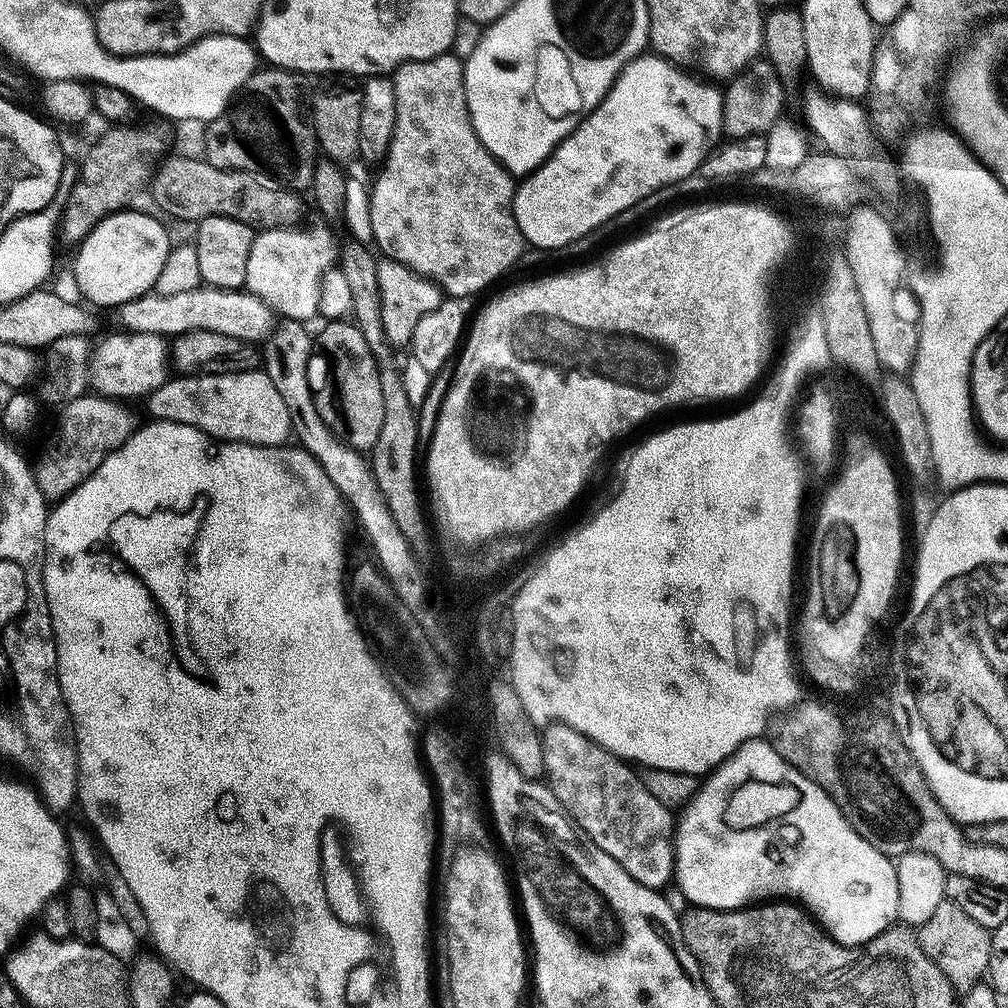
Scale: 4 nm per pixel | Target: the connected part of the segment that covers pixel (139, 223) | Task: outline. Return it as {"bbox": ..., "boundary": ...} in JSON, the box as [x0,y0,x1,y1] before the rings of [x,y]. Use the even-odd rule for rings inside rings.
{"bbox":[76,210,168,310],"boundary":[[[128,210],[123,214],[112,214],[103,219],[79,245],[76,256],[76,284],[80,292],[89,300],[89,305],[119,310],[125,304],[141,300],[155,289],[158,278],[168,261],[168,232],[152,217]],[[128,228],[137,228],[148,235],[148,240],[156,244],[160,252],[135,252],[128,248]]]}

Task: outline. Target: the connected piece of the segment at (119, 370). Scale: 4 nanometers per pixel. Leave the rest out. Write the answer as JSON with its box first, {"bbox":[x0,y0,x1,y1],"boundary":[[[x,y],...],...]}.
{"bbox":[90,334,170,402],"boundary":[[[123,334],[108,336],[95,345],[90,365],[90,384],[99,395],[117,402],[132,402],[138,396],[148,398],[170,380],[170,344],[163,336],[154,334]]]}

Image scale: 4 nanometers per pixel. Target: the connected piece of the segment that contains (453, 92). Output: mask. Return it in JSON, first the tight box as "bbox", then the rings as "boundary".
{"bbox":[372,54,526,298],"boundary":[[[449,54],[433,60],[416,60],[412,64],[404,64],[394,73],[397,96],[396,136],[393,138],[391,152],[386,161],[388,172],[381,174],[380,181],[376,184],[376,201],[372,204],[372,232],[376,235],[377,246],[397,264],[405,264],[410,271],[440,285],[441,289],[452,298],[478,297],[479,292],[486,291],[499,276],[506,275],[523,258],[524,250],[526,251],[525,239],[513,212],[518,184],[514,177],[489,154],[474,130],[464,89],[464,65],[463,59],[459,60],[456,54]]]}

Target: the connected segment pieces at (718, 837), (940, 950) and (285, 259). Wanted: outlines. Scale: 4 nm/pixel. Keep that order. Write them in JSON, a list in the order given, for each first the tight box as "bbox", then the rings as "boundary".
[{"bbox":[675,738,900,948],"boundary":[[[757,738],[746,742],[730,757],[726,763],[720,765],[701,783],[700,789],[682,809],[684,815],[684,829],[679,829],[676,841],[676,874],[675,887],[680,887],[680,892],[689,900],[689,905],[698,908],[709,908],[719,912],[738,912],[741,908],[759,905],[761,902],[795,902],[803,906],[818,921],[821,928],[832,939],[847,948],[857,948],[874,938],[878,938],[887,928],[897,923],[900,911],[898,910],[898,874],[896,865],[889,857],[880,853],[842,814],[842,810],[832,801],[830,794],[822,790],[810,778],[806,778],[767,739]]]},{"bbox":[918,902,992,990],"boundary":[[[945,902],[938,906],[934,918],[918,929],[918,935],[922,950],[926,950],[930,962],[934,962],[958,990],[971,990],[987,977],[992,933],[978,926],[978,922],[974,922],[966,910]]]},{"bbox":[245,228,336,324],"boundary":[[[294,228],[269,229],[260,233],[253,239],[249,265],[246,266],[245,291],[257,297],[273,315],[284,320],[298,321],[310,324],[316,316],[319,317],[321,306],[321,286],[326,271],[333,271],[336,266],[335,259],[323,258],[316,254],[318,248],[315,240],[304,232],[296,232]]]}]

